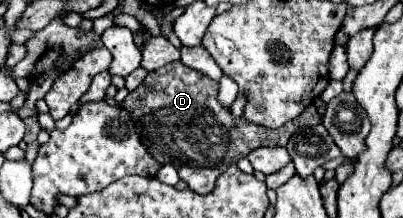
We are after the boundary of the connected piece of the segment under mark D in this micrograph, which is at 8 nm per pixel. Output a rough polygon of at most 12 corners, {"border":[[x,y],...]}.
{"border":[[171,62],[123,100],[153,158],[197,194],[277,130],[235,118],[217,80]]}

